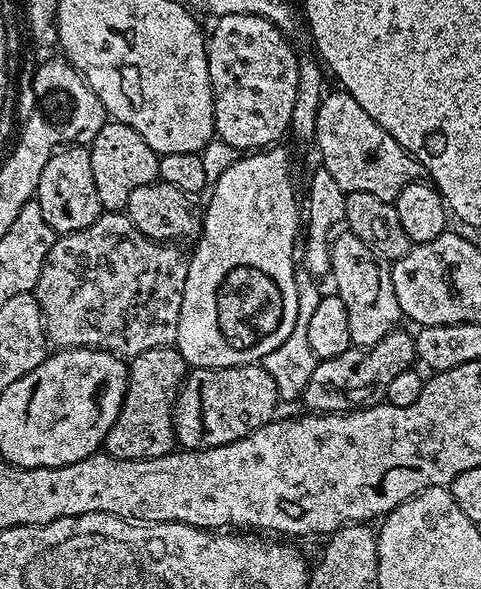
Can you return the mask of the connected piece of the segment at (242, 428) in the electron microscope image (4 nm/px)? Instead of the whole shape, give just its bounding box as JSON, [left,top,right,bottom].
[174,363,280,451]

